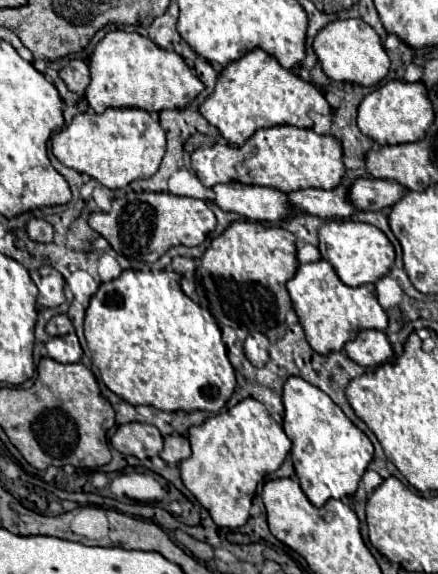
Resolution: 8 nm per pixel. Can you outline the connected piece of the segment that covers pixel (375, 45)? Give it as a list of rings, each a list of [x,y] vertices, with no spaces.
[[[361,18],[335,20],[335,22],[327,24],[315,36],[313,50],[319,58],[323,72],[333,80],[361,84],[361,86],[375,86],[389,72],[389,56],[387,56],[383,44],[381,44],[379,34]]]

